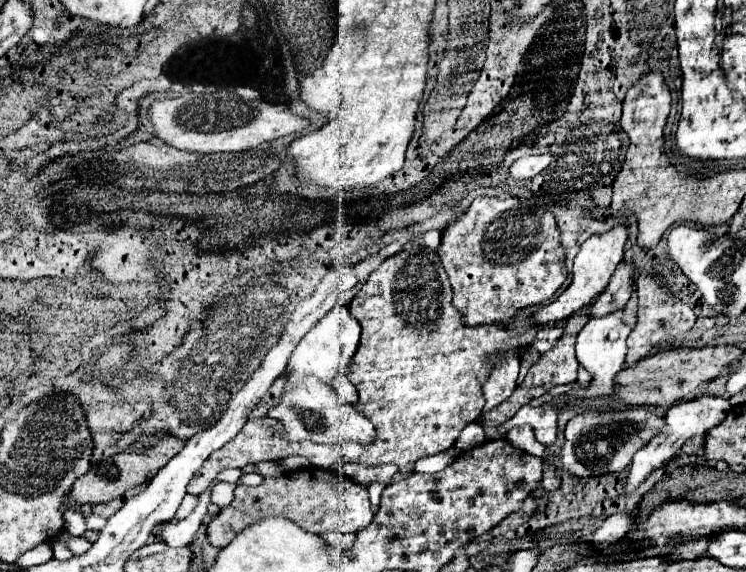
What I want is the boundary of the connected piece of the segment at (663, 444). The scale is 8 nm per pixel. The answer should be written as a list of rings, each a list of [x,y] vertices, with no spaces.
[[[702,395],[698,399],[690,399],[690,401],[682,401],[682,403],[676,403],[668,409],[668,413],[664,415],[664,429],[658,431],[650,443],[646,447],[642,447],[636,455],[634,455],[634,461],[630,465],[630,473],[628,473],[628,481],[626,481],[626,493],[634,491],[656,467],[660,467],[666,459],[670,459],[672,455],[676,455],[680,451],[680,447],[684,445],[684,441],[688,441],[690,437],[694,435],[706,435],[714,425],[718,425],[718,421],[722,421],[722,417],[726,417],[730,409],[730,403],[722,397],[708,397],[708,395]]]

